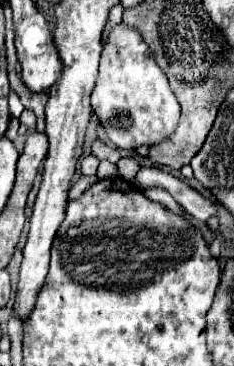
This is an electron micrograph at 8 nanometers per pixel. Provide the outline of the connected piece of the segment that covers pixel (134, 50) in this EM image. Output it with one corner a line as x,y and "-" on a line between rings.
123,22
111,28
107,42
103,44
99,78
91,94
91,108
99,118
99,124
105,128
107,138
121,150
135,150
141,144
151,146
151,142
169,138
177,128
179,102
137,28

